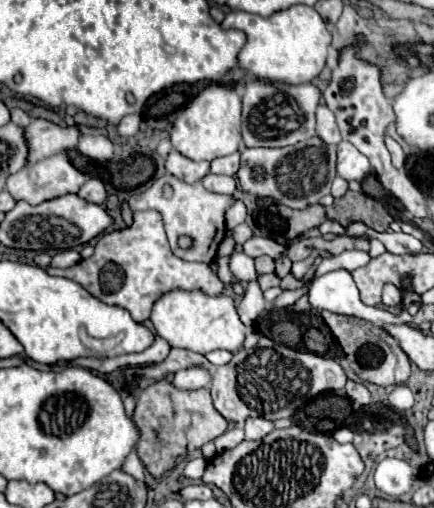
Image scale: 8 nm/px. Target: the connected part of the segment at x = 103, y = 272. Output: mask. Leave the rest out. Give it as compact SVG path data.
M152 209L134 213L130 227L100 235L96 251L90 259L82 259L68 269L48 267L46 271L50 275L60 275L80 283L88 293L108 305L128 309L136 321L146 321L150 317L152 303L172 289L200 289L208 295L220 295L224 289L224 283L212 271L210 263L182 261L170 251L164 231L158 229L158 211Z

